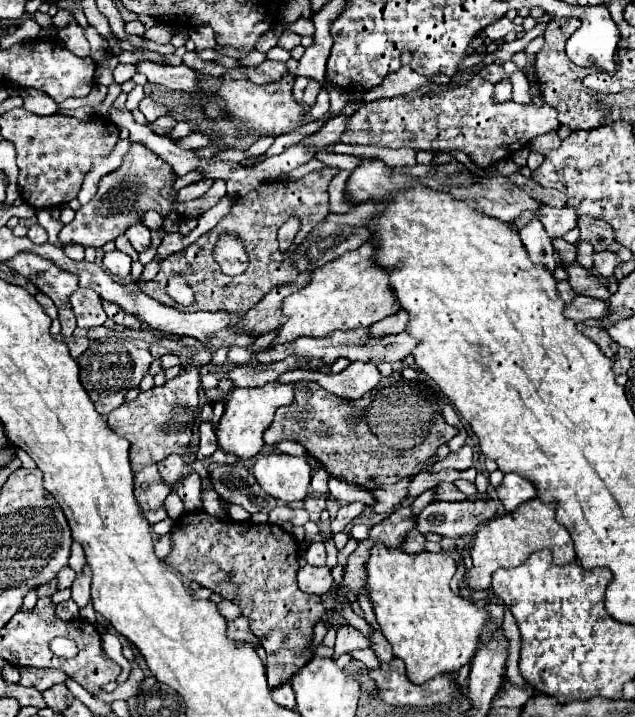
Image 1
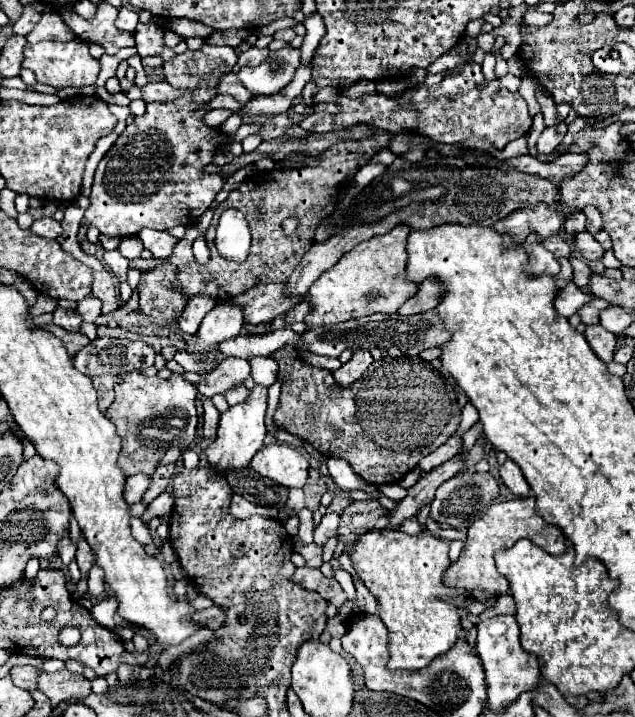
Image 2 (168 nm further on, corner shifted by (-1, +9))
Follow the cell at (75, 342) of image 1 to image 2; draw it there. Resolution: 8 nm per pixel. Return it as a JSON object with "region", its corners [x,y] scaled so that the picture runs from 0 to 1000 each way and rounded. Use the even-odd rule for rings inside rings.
{"region":[[[77,450],[77,453],[68,453],[74,462],[80,462],[87,470],[93,470],[99,478],[102,478],[102,484],[106,484],[106,490],[109,490],[109,495],[118,495],[121,490],[128,490],[137,478],[140,478],[140,473],[137,473],[137,467],[131,467],[128,462],[121,462],[121,464],[115,464],[115,462],[102,462],[102,459],[96,459],[96,456],[90,456],[87,450]]]}

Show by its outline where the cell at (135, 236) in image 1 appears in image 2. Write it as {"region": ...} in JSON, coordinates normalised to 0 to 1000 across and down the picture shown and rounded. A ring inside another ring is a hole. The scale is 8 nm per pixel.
{"region":[[[225,317],[225,322],[219,322],[219,333],[222,333],[225,344],[241,353],[241,358],[266,358],[272,342],[279,339],[279,333],[269,331],[266,325],[231,319],[231,317]]]}

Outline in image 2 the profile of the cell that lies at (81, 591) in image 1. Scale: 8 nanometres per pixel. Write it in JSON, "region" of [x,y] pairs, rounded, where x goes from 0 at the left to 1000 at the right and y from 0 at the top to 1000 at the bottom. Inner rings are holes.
{"region":[[[131,749],[124,752],[124,760],[121,760],[121,788],[124,788],[131,802],[137,802],[140,794],[150,788],[150,777],[143,771],[143,763]]]}

